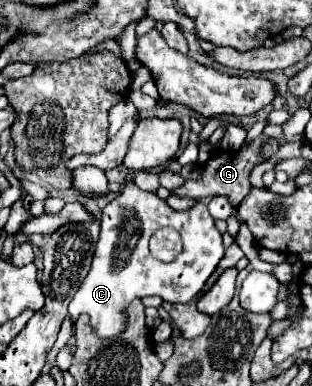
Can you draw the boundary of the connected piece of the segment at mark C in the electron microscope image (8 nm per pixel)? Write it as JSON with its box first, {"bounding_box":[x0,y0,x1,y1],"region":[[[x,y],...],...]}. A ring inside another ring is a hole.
{"bounding_box":[70,179,222,339],"region":[[[128,179],[126,189],[104,207],[102,233],[94,249],[92,267],[70,301],[70,317],[76,321],[82,313],[88,313],[94,331],[102,339],[110,339],[124,331],[124,309],[132,299],[158,295],[170,303],[188,303],[204,287],[222,257],[222,235],[214,227],[214,219],[204,203],[196,203],[188,211],[174,211],[156,193],[142,191]],[[162,227],[172,227],[182,239],[182,251],[168,263],[156,259],[148,247],[152,235]],[[116,250],[122,250],[122,263],[116,263]]]}

